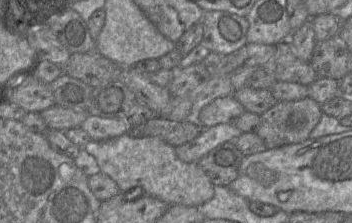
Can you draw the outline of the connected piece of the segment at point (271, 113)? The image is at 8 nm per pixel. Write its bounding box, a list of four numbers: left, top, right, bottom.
[258,97,322,149]

